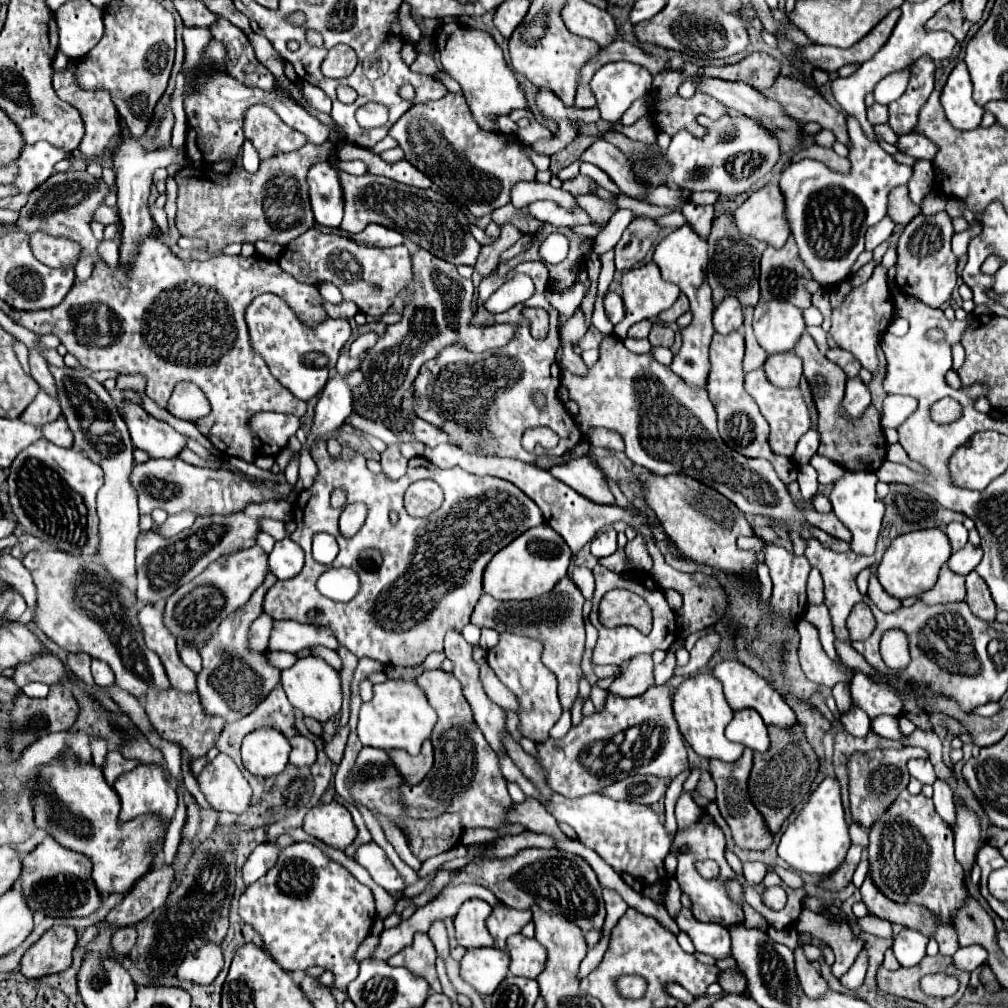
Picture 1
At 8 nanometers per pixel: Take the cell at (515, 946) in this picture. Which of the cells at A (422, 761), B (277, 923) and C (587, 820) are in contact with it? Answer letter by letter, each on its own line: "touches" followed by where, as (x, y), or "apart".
A: apart
B: apart
C: apart

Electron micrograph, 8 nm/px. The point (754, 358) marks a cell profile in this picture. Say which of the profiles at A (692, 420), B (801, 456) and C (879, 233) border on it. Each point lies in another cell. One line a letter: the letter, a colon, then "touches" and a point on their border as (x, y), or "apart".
A: apart
B: apart
C: apart

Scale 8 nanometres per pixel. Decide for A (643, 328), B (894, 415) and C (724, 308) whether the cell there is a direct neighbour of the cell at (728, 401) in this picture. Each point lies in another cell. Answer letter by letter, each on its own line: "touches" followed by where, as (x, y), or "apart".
A: apart
B: apart
C: touches (727, 333)

